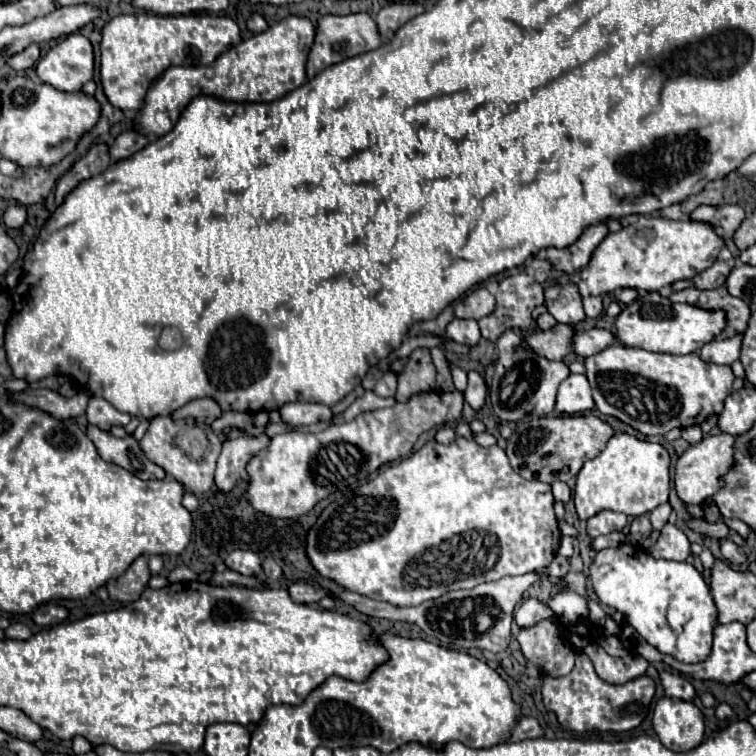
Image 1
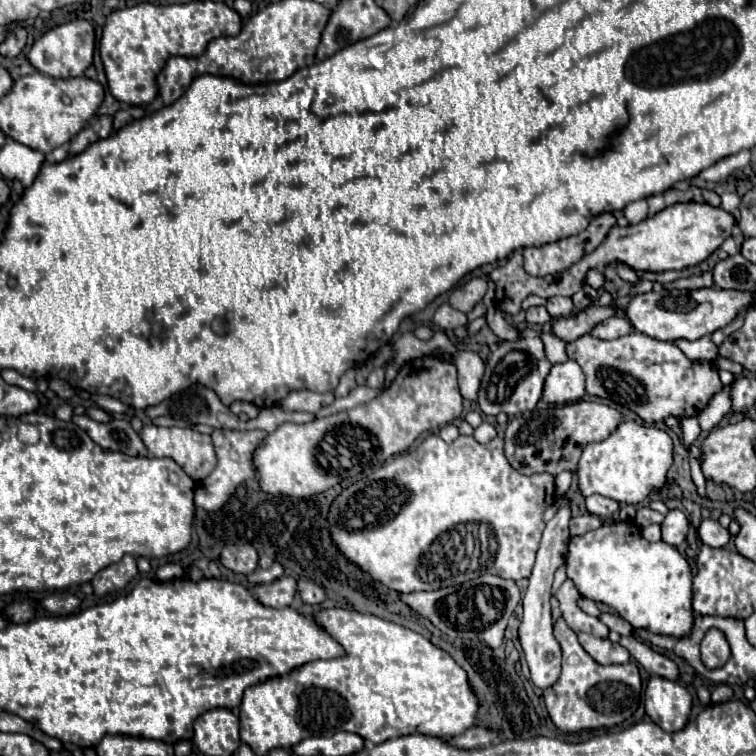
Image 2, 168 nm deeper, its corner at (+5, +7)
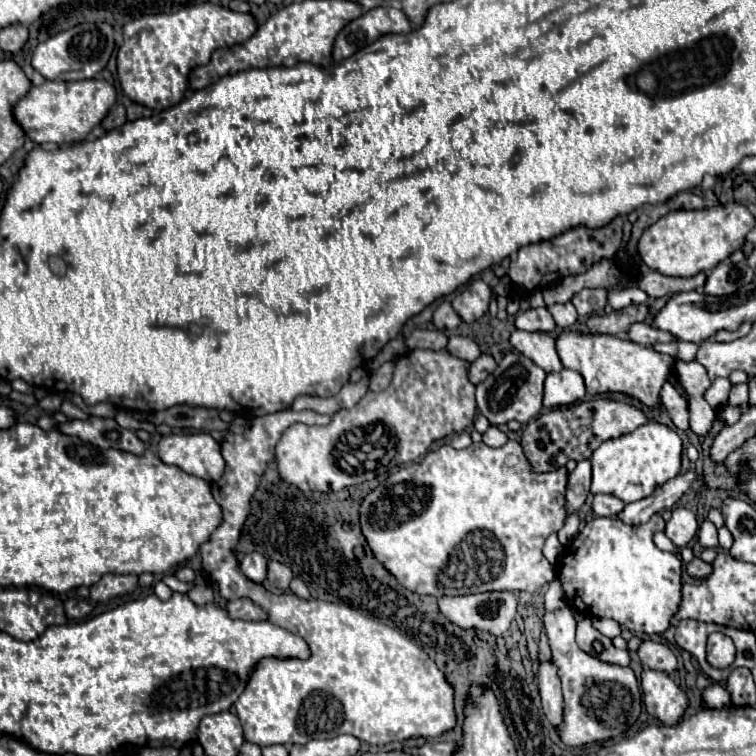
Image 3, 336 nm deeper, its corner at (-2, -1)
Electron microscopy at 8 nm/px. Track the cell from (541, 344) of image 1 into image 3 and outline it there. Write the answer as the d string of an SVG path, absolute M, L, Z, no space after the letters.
M629 305L625 309L609 313L609 315L591 315L587 319L585 333L625 337L629 325L643 321L645 317L647 317L647 305Z

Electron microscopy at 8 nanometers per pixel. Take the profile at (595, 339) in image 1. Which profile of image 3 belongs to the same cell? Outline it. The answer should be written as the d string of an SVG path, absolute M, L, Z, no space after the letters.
M633 323L627 331L627 339L635 341L635 343L641 343L641 345L655 345L655 343L673 341L673 335L665 333L665 331L659 331L659 329L653 329L647 323Z

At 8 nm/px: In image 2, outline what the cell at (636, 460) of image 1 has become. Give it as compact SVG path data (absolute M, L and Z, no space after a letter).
M622 421L618 429L604 441L586 445L582 459L578 463L578 487L584 497L588 495L604 495L610 499L616 499L618 503L642 503L646 501L654 491L658 491L666 483L666 473L672 465L672 437L658 427L652 425L640 425L638 421Z

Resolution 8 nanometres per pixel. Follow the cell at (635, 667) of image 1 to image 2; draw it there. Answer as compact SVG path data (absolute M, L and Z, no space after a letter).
M578 633L578 641L586 649L586 653L602 665L626 663L630 659L628 651L622 645L612 643L610 639L600 639L600 637L594 637L590 633Z

